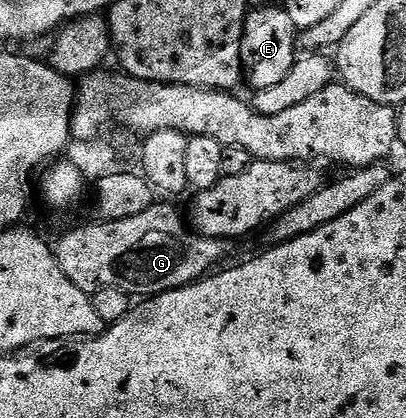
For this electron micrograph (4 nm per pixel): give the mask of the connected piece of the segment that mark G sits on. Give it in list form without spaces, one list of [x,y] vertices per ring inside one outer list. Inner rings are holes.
[[[158,201],[144,213],[136,217],[108,219],[98,223],[86,223],[66,231],[53,244],[52,250],[64,277],[76,285],[84,294],[93,296],[101,287],[124,289],[131,297],[153,297],[165,291],[175,291],[177,287],[187,287],[217,268],[226,255],[227,244],[220,239],[209,239],[188,226],[187,220],[173,207],[173,202]]]

